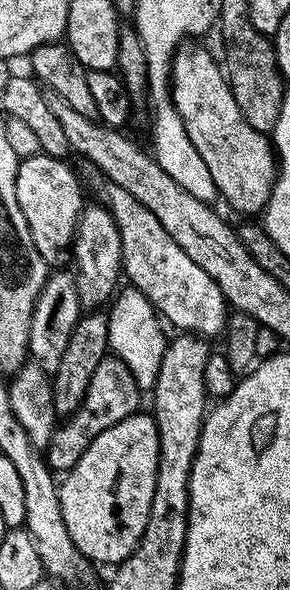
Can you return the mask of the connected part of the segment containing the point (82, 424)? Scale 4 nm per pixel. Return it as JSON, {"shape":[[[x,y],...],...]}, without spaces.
{"shape":[[[108,354],[107,358],[97,365],[93,378],[89,380],[89,389],[85,393],[85,401],[72,413],[64,425],[56,426],[51,432],[51,441],[45,448],[47,466],[55,473],[66,473],[77,465],[77,461],[85,453],[85,449],[97,436],[105,433],[113,425],[125,421],[125,417],[136,414],[140,410],[139,395],[141,389],[129,373],[129,365],[116,355]]]}

